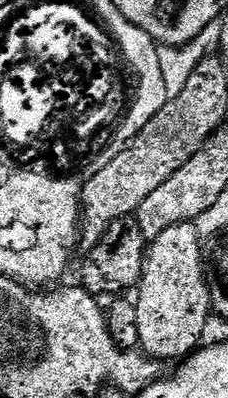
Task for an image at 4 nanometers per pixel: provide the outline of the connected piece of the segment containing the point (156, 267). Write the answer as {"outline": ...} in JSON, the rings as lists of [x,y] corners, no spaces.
{"outline":[[[187,223],[168,227],[168,231],[149,242],[146,250],[146,265],[136,286],[139,346],[141,352],[159,363],[185,359],[203,344],[206,320],[211,319],[212,310],[202,298],[202,248],[193,224]]]}

